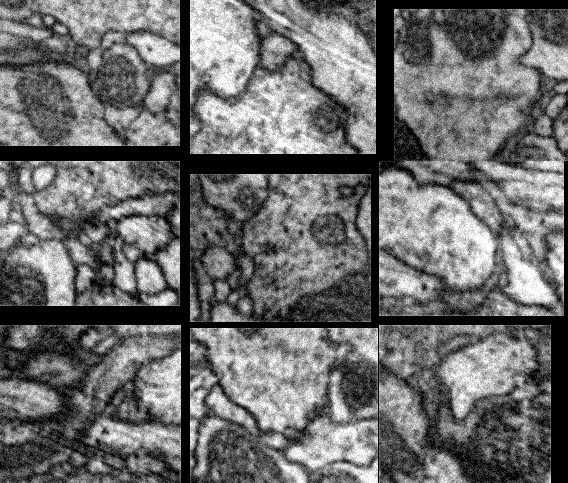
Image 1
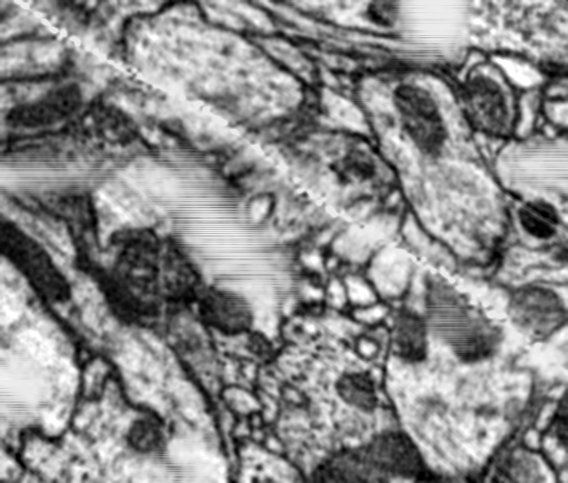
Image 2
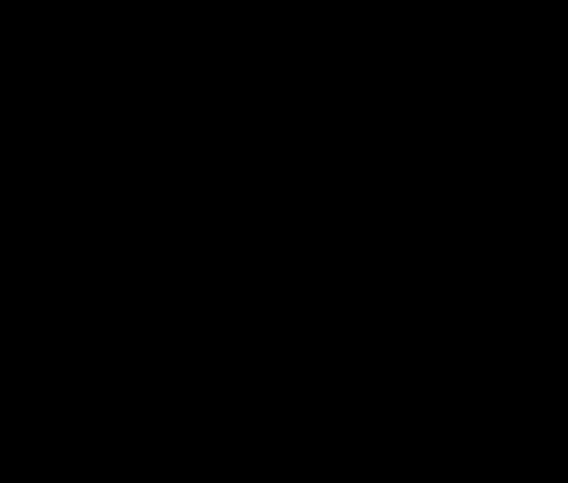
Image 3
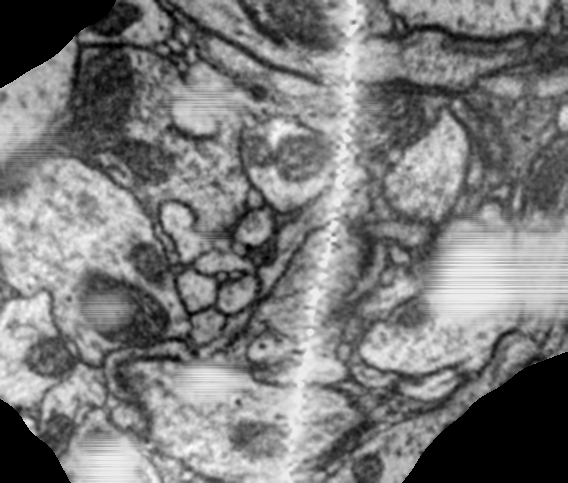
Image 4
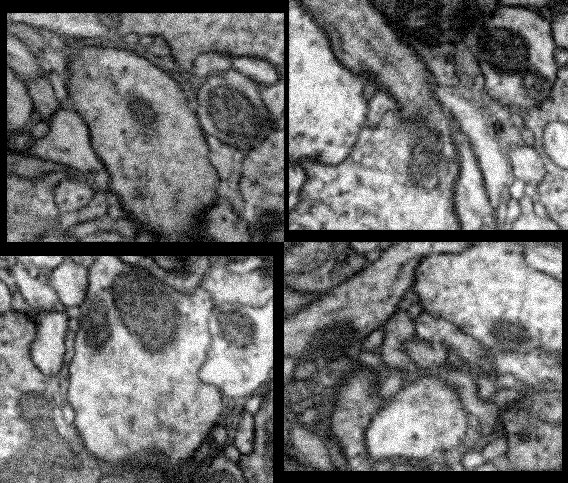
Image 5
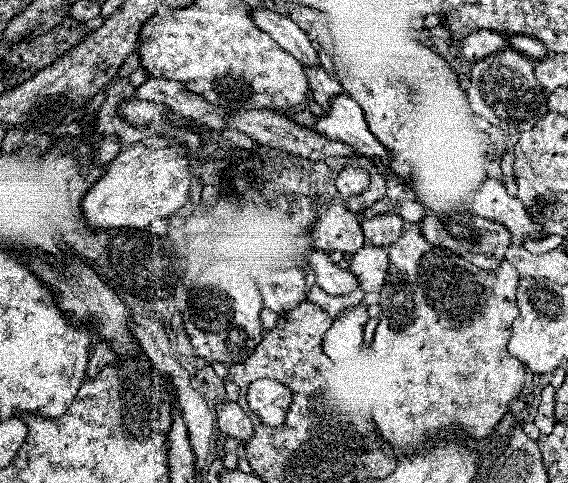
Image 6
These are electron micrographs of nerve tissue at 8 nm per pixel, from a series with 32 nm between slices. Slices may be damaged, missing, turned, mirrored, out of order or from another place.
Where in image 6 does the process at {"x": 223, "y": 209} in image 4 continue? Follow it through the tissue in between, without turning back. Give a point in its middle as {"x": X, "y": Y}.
{"x": 330, "y": 442}

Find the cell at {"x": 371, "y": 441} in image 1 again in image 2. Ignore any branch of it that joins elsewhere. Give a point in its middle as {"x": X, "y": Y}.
{"x": 554, "y": 265}

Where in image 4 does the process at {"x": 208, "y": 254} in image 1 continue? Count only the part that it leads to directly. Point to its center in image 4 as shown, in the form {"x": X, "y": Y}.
{"x": 204, "y": 79}

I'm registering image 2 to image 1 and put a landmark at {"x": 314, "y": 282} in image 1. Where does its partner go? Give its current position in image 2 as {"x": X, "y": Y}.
{"x": 348, "y": 440}

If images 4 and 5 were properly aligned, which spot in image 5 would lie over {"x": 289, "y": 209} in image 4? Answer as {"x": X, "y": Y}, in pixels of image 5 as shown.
{"x": 542, "y": 19}

